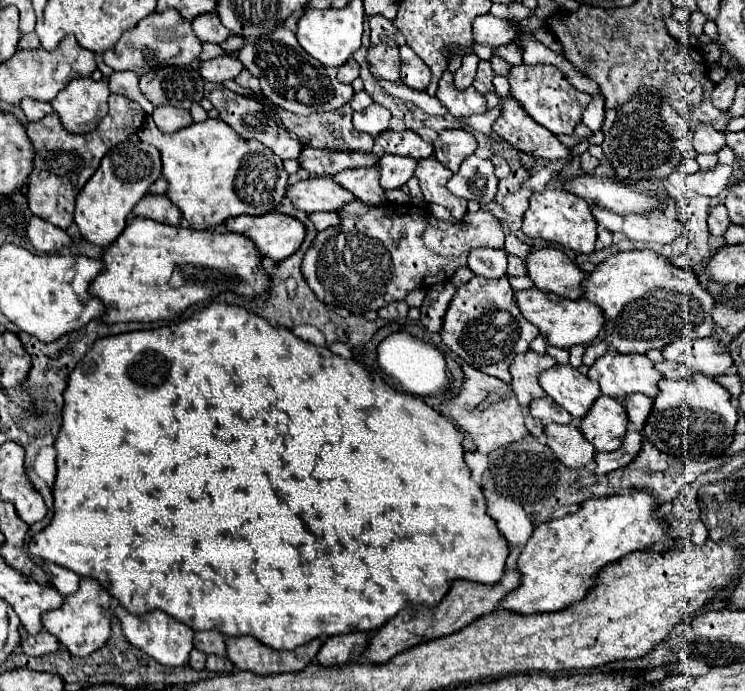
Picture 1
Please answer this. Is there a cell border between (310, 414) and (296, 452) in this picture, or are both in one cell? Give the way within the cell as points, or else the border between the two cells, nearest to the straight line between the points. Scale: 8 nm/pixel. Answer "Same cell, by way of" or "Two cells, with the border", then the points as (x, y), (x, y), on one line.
Same cell, by way of (305, 433)

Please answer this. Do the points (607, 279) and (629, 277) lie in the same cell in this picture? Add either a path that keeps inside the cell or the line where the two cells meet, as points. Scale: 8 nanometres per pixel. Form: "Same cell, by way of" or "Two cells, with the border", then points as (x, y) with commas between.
Same cell, by way of (605, 276)

